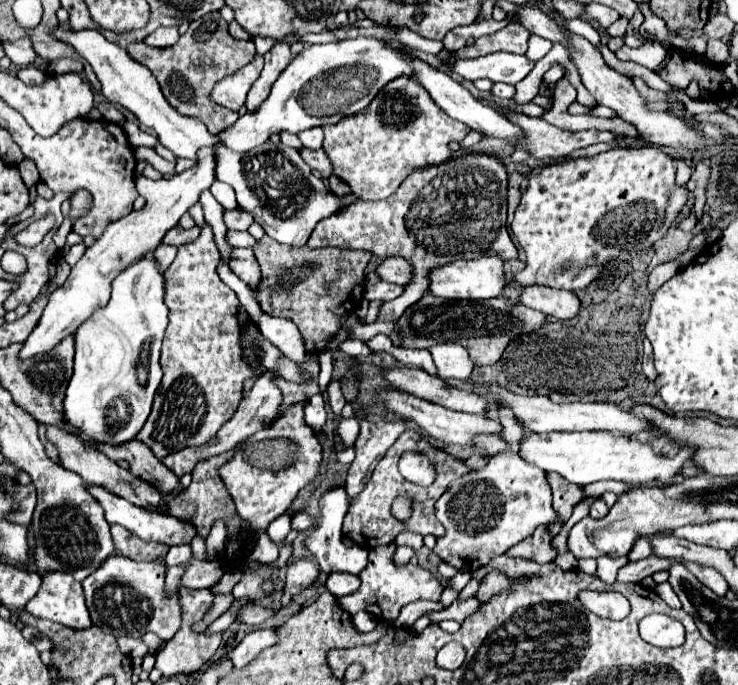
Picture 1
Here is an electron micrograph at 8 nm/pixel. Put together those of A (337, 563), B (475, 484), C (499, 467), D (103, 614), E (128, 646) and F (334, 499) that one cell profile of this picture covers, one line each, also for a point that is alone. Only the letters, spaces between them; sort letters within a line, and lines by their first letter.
A F
B C
D
E

